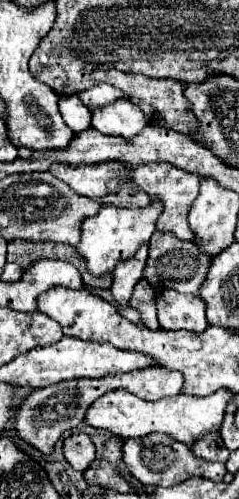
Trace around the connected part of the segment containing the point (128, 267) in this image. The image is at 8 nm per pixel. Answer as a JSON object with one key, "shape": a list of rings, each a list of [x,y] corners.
{"shape":[[[143,245],[137,251],[137,255],[133,255],[129,261],[121,261],[121,265],[115,269],[111,293],[117,309],[129,307],[129,295],[133,293],[135,283],[141,279],[145,265],[147,265],[147,245]]]}

